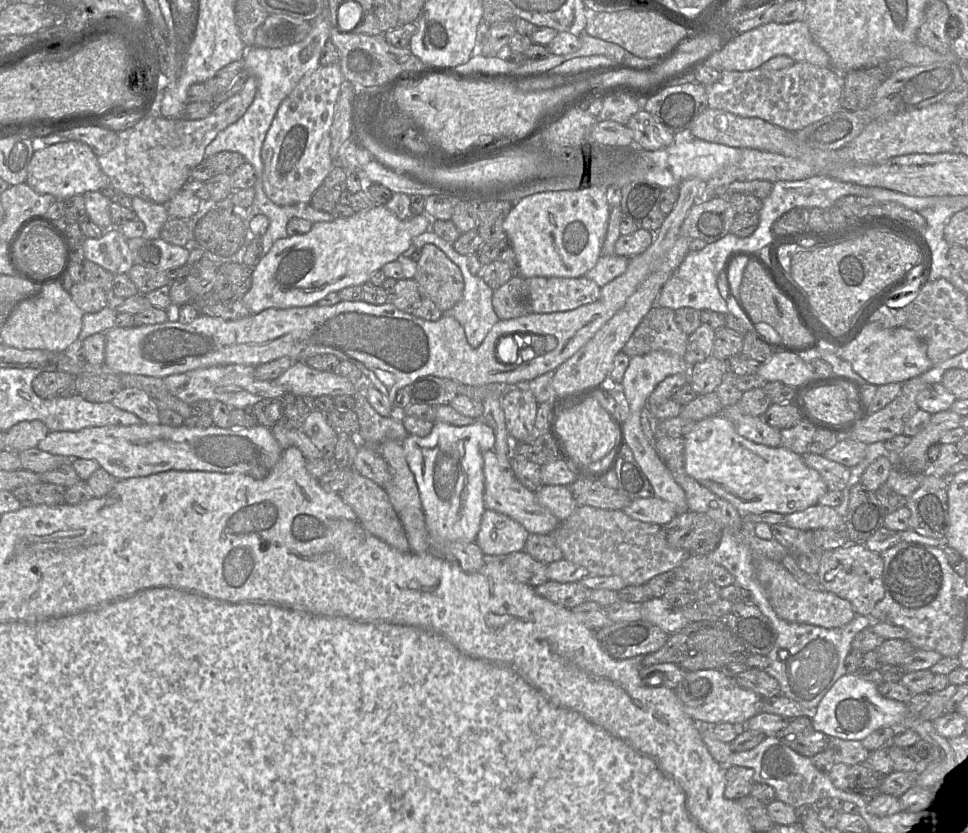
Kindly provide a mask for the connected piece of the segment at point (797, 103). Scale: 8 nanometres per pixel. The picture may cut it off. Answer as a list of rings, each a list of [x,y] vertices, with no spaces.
[[[794,62],[780,70],[758,67],[746,71],[721,71],[721,78],[707,88],[708,107],[742,117],[757,117],[789,131],[800,130],[836,113],[844,86],[844,74],[832,67]]]

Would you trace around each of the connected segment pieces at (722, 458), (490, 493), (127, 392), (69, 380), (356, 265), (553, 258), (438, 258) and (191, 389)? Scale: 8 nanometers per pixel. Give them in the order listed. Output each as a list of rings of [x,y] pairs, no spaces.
[[[721,414],[698,421],[684,436],[684,466],[690,477],[732,503],[741,515],[803,511],[828,491],[822,476],[805,464],[802,455],[781,445],[769,447],[740,436]]]
[[[494,450],[484,451],[482,457],[486,509],[509,516],[520,523],[530,534],[551,534],[561,521],[538,502],[535,492],[527,489],[516,479],[511,468],[504,469],[499,465]]]
[[[124,388],[111,403],[119,409],[135,414],[143,423],[160,424],[159,409],[143,390]]]
[[[63,371],[43,372],[33,380],[33,390],[41,398],[66,398],[77,394],[77,376]]]
[[[385,205],[355,212],[351,217],[318,222],[308,233],[277,240],[270,251],[253,268],[251,288],[242,300],[251,314],[269,308],[306,307],[317,304],[331,292],[351,286],[362,286],[371,275],[389,262],[395,261],[412,244],[412,239],[431,228],[432,219],[425,213],[400,220]]]
[[[589,186],[575,190],[544,191],[519,200],[503,223],[520,266],[520,275],[530,277],[577,278],[584,276],[597,263],[608,230],[611,207],[606,198],[607,187]]]
[[[426,244],[414,277],[423,298],[429,298],[443,313],[463,297],[464,278],[459,267],[433,244]]]
[[[227,364],[198,368],[181,374],[173,374],[163,378],[168,390],[187,404],[196,401],[220,401],[233,408],[253,406],[263,399],[280,399],[286,388],[276,380],[260,381],[254,376],[255,367],[241,364]]]

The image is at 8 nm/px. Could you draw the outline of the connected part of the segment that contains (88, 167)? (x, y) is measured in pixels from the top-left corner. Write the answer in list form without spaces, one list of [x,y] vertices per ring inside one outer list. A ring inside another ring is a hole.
[[[70,140],[46,146],[34,151],[28,164],[26,183],[39,194],[51,194],[65,200],[88,191],[100,191],[110,185],[108,176],[102,171],[98,157],[85,143]]]

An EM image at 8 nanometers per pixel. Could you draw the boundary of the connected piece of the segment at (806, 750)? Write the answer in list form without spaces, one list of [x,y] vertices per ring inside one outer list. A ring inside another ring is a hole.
[[[807,713],[806,715],[791,720],[789,725],[780,730],[775,736],[784,745],[788,746],[798,754],[808,758],[812,758],[815,755],[825,751],[828,747],[830,739],[829,735],[814,729],[811,713]]]

